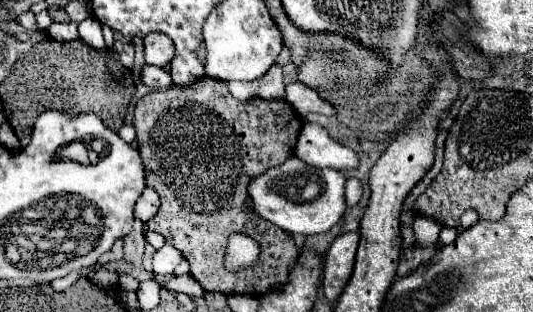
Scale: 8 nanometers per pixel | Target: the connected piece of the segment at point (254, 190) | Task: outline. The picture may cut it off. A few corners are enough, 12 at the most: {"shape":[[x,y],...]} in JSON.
{"shape":[[289,157],[247,185],[253,211],[287,233],[327,233],[345,175]]}

